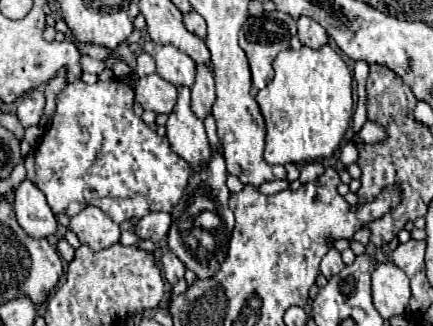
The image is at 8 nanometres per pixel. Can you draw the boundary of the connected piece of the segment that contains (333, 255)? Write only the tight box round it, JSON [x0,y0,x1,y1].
[320,247,344,279]

